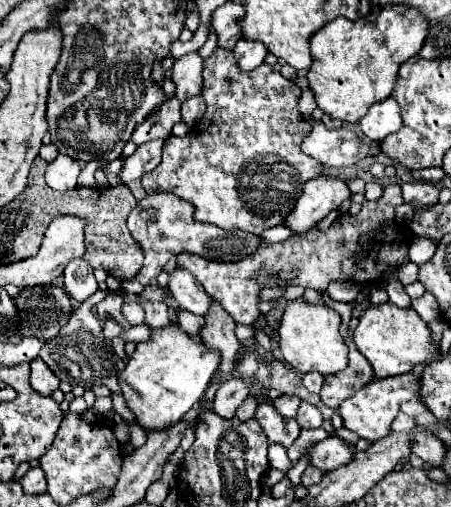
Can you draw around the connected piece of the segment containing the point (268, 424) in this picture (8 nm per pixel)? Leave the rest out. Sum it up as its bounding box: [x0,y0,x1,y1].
[255,403,301,447]

